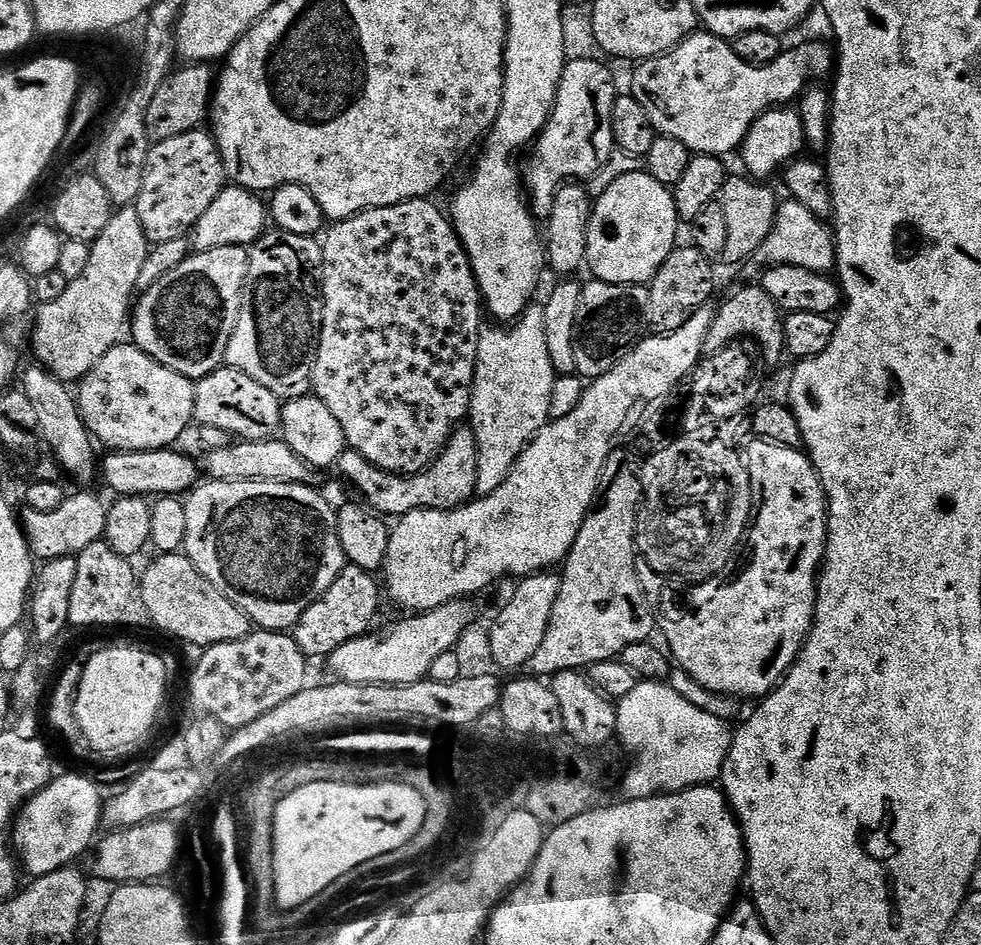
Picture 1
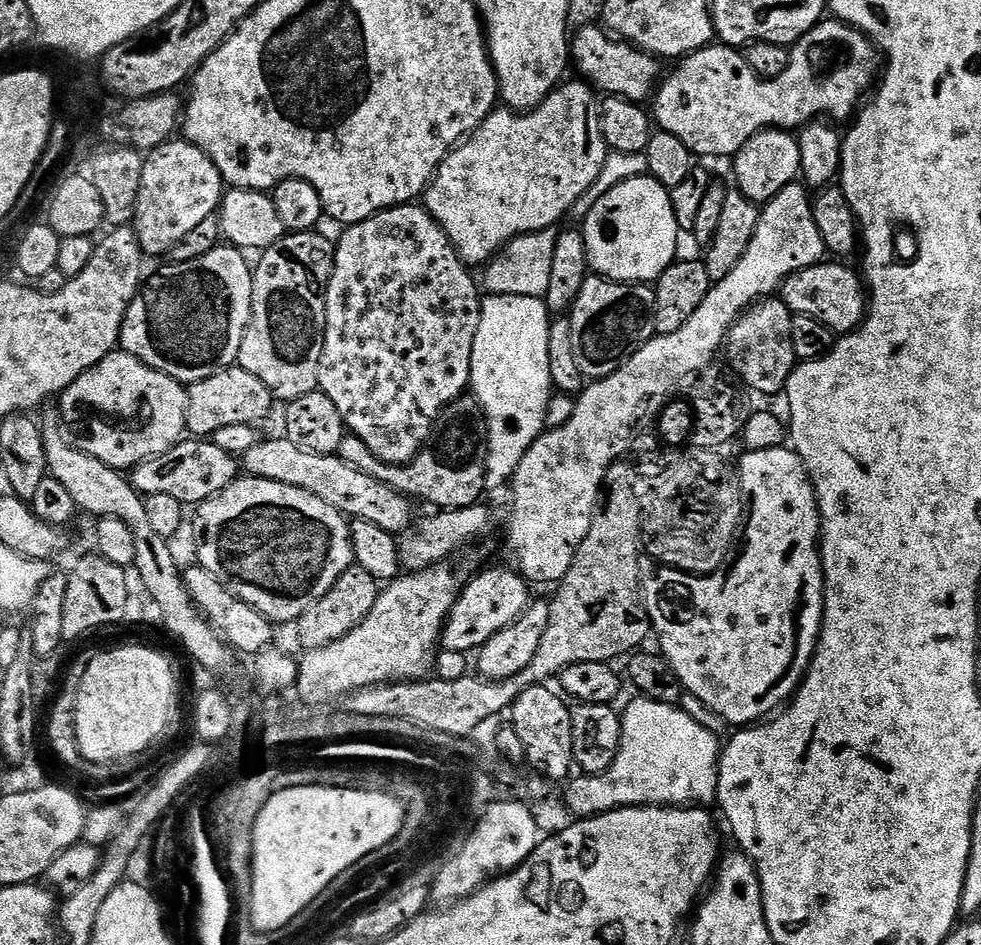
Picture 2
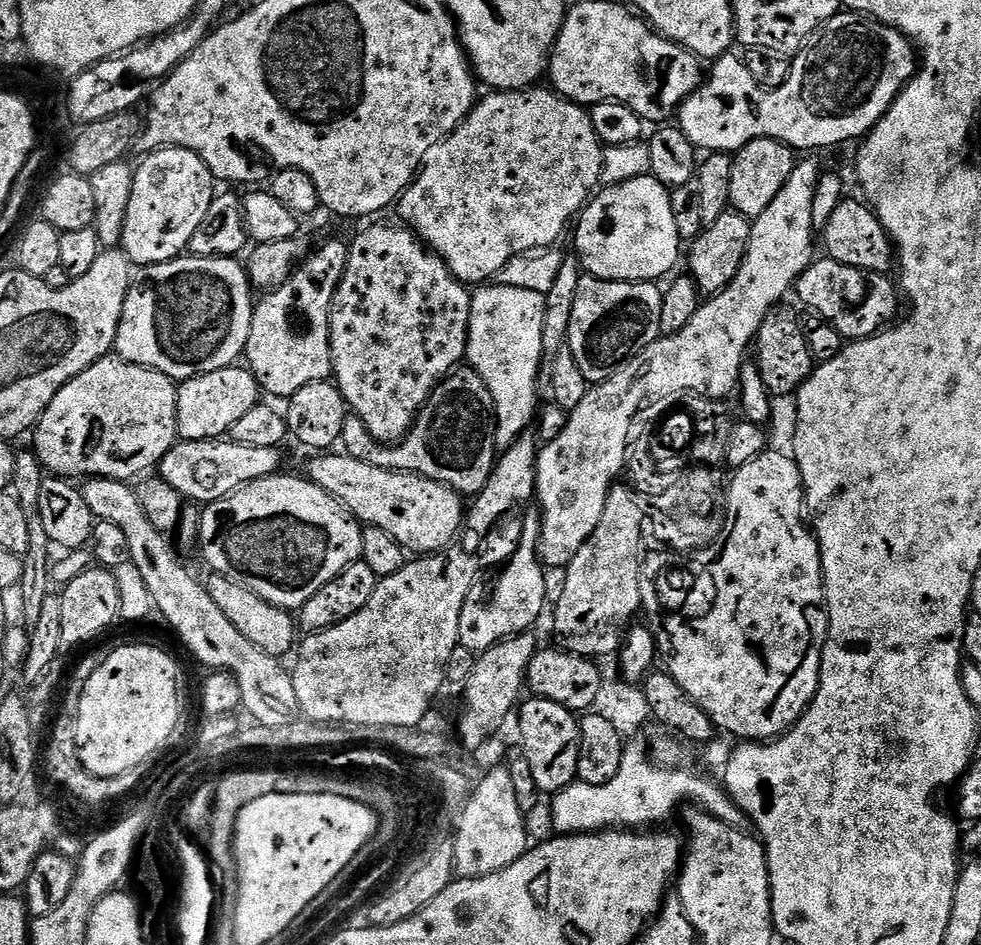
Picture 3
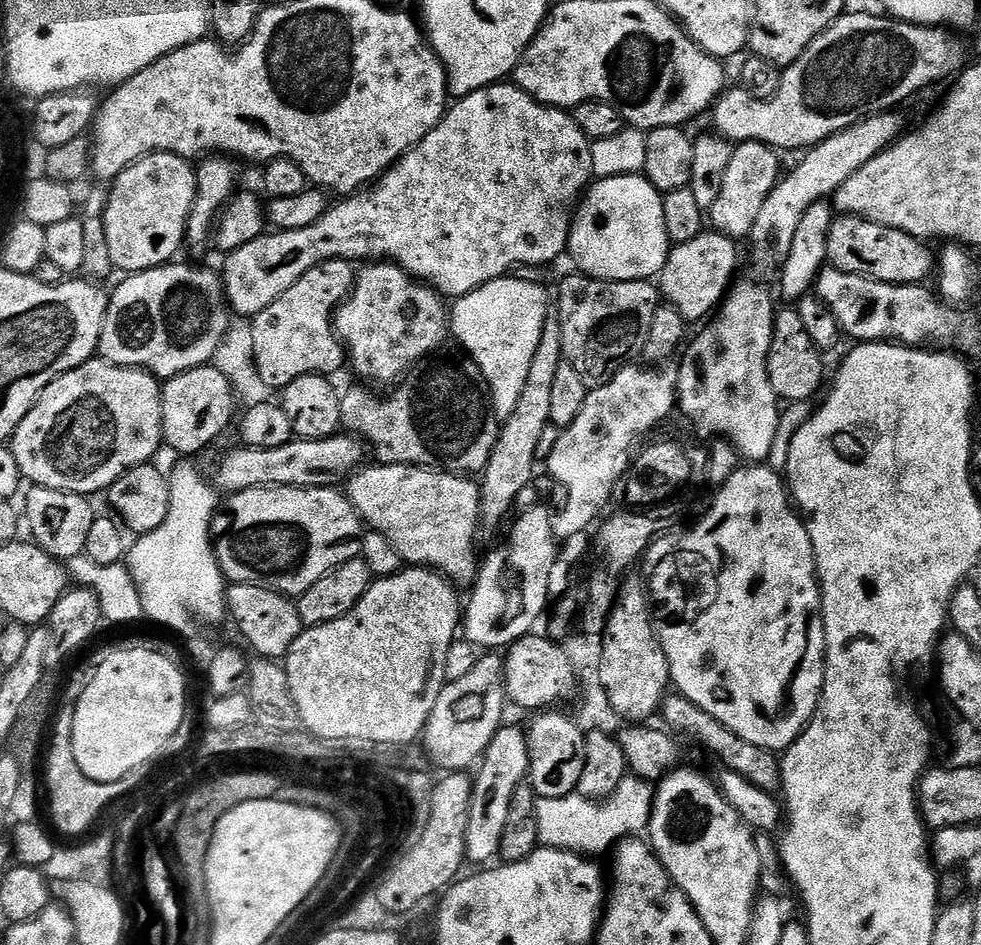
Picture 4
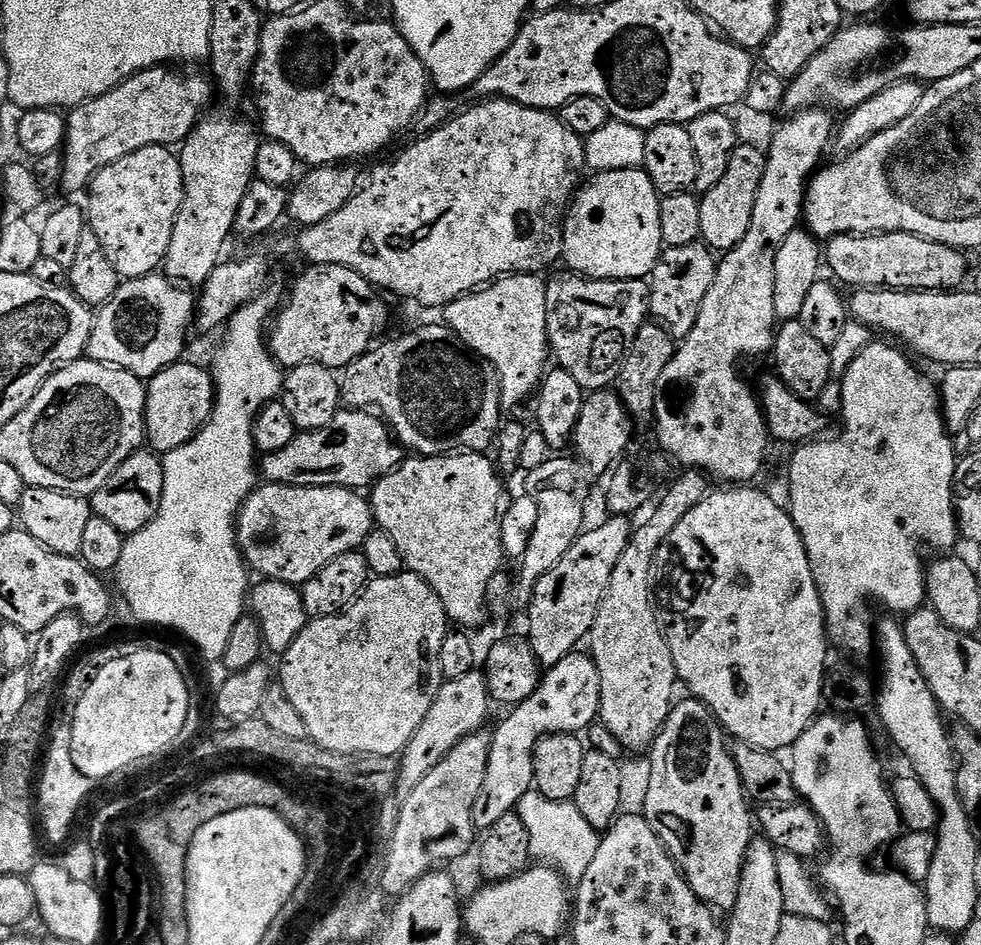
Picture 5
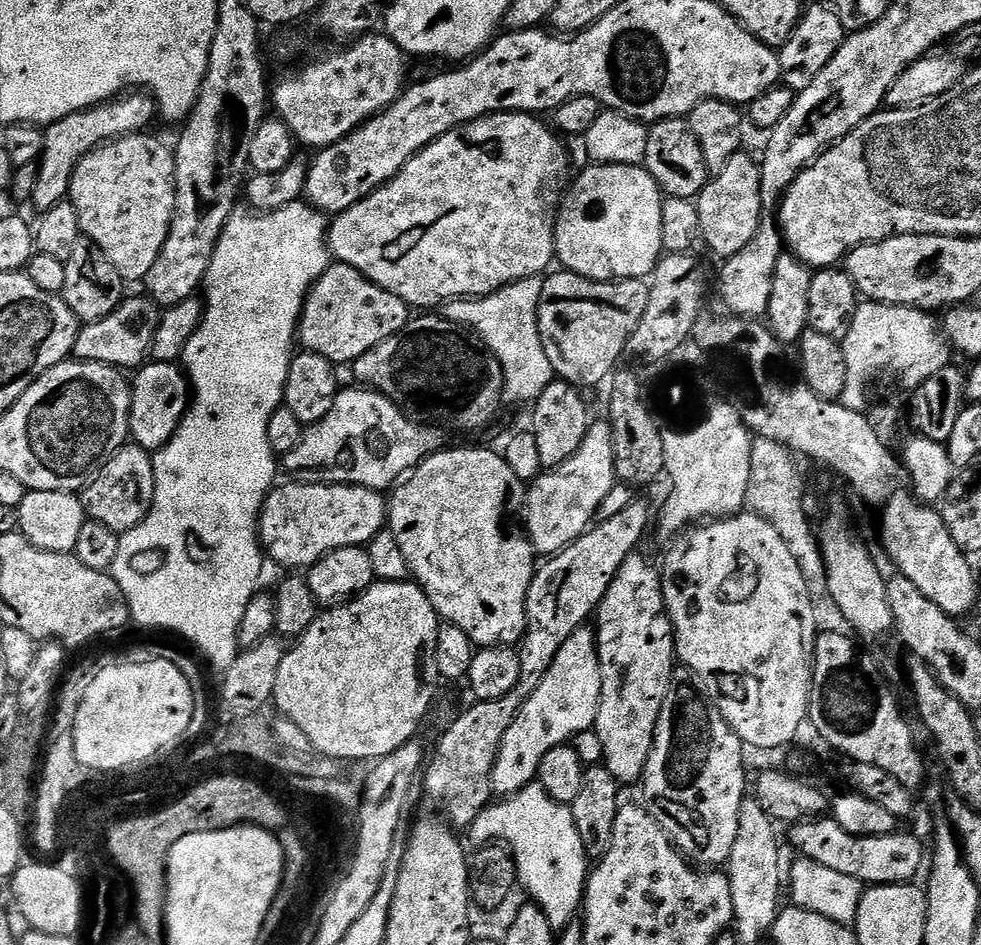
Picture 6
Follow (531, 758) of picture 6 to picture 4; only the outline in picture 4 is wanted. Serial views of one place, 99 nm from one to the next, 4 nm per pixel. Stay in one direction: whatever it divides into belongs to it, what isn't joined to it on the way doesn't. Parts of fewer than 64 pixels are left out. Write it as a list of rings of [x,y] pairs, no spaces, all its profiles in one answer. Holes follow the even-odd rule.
[[[502,726],[494,734],[490,746],[479,761],[480,773],[474,776],[472,800],[468,803],[465,850],[467,859],[471,862],[473,860],[476,866],[484,866],[497,859],[511,795],[528,775],[528,747],[525,744],[525,729],[508,727]]]

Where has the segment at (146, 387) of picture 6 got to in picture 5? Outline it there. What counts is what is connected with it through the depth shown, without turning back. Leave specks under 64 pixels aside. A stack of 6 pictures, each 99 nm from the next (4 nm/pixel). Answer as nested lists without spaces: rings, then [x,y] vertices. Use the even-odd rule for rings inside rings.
[[[181,362],[153,376],[146,384],[146,410],[144,411],[144,434],[146,444],[157,454],[173,452],[186,446],[200,433],[216,409],[216,384],[207,367]]]

